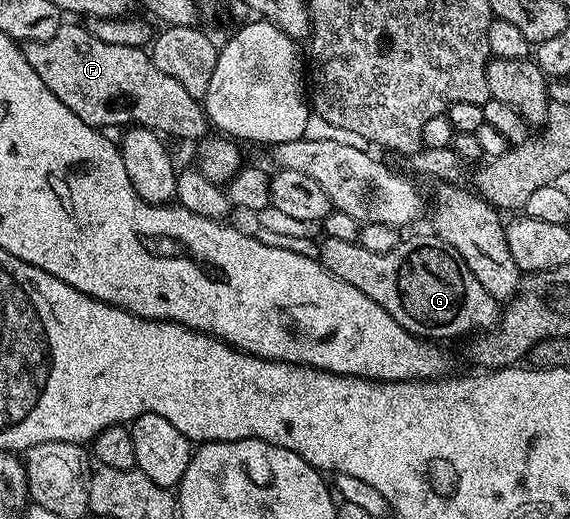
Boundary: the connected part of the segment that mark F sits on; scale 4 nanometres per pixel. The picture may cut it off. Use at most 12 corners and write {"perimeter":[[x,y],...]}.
{"perimeter":[[62,23],[23,56],[63,107],[196,142],[202,102],[144,48]]}

